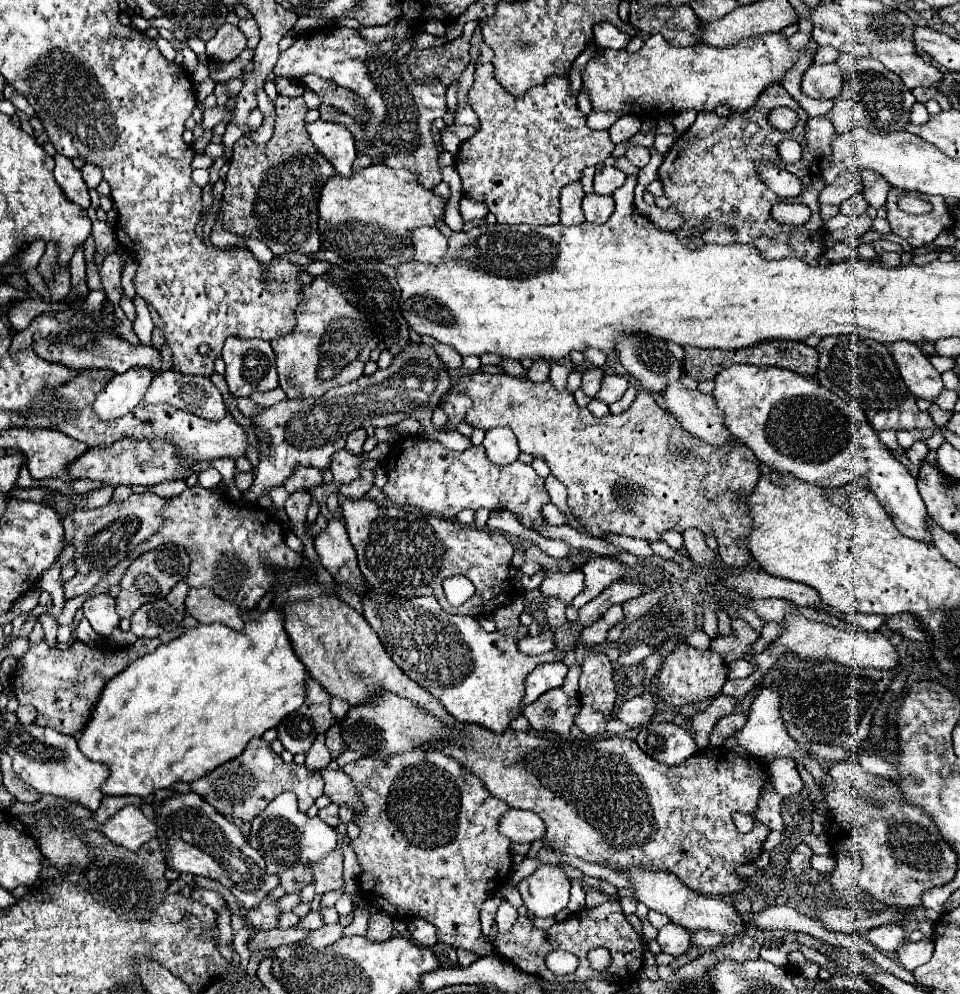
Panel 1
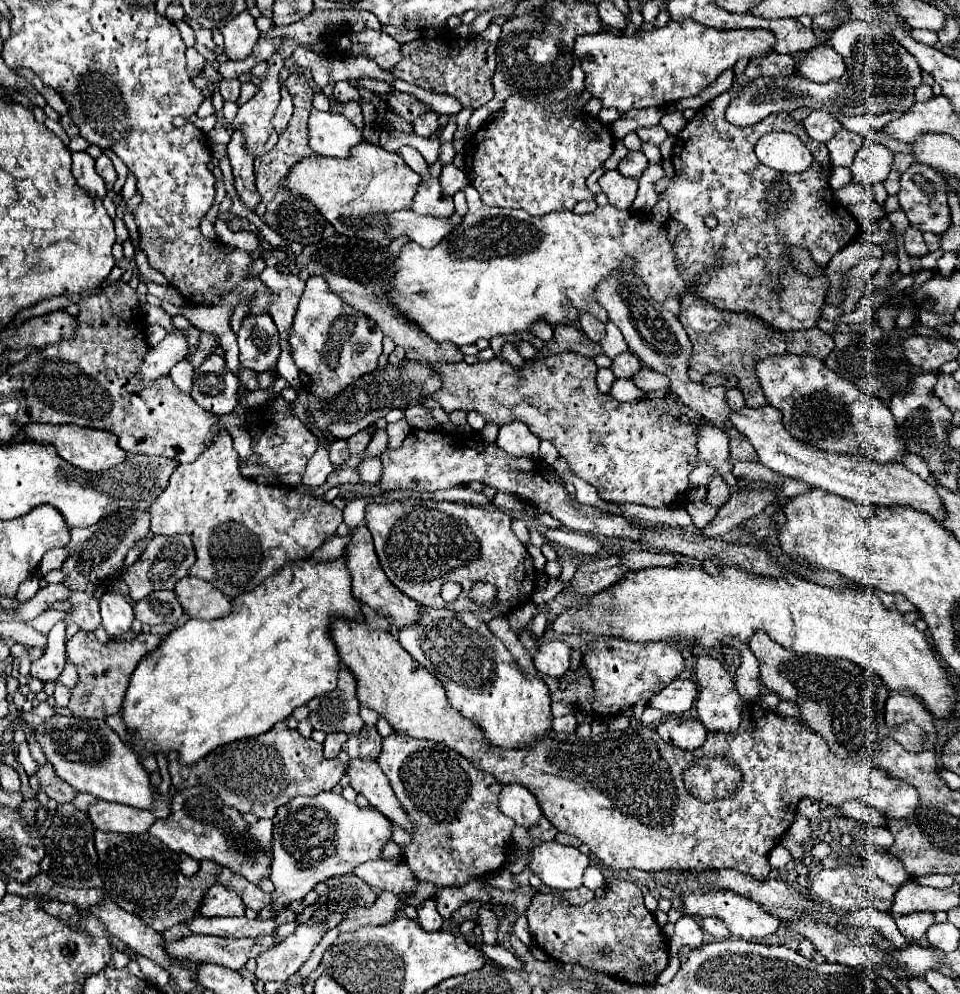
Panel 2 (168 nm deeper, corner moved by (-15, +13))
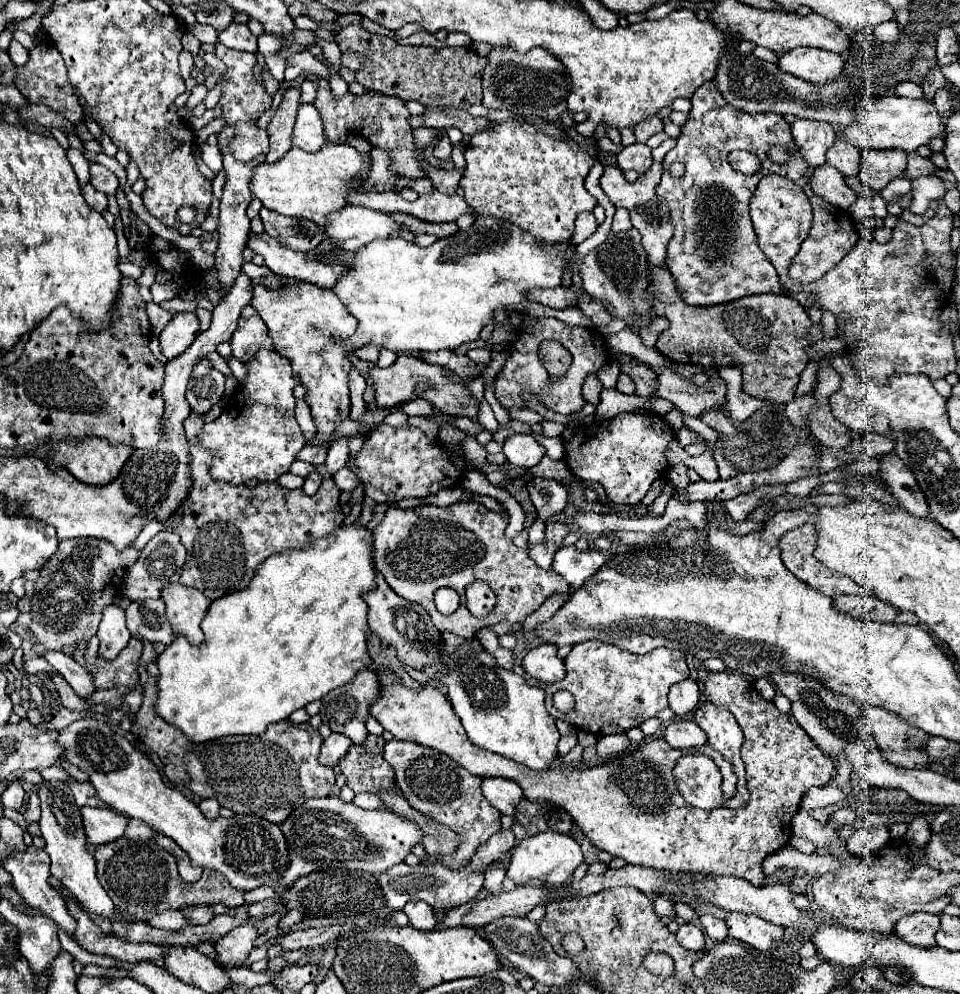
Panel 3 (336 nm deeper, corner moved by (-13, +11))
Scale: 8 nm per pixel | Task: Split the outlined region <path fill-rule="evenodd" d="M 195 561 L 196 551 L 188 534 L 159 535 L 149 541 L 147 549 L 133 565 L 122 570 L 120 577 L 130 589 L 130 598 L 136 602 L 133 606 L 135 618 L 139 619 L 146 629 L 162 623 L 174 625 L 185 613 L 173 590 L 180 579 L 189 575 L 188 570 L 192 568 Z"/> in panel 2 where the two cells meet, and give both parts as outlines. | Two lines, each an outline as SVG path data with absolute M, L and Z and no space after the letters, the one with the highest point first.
M177 534L174 536L155 536L149 541L147 549L133 565L126 567L121 572L128 589L130 598L136 603L144 599L154 591L174 590L176 583L189 575L188 570L196 561L194 544L188 534Z
M173 590L154 591L135 604L135 618L139 619L146 629L162 623L174 625L185 613Z

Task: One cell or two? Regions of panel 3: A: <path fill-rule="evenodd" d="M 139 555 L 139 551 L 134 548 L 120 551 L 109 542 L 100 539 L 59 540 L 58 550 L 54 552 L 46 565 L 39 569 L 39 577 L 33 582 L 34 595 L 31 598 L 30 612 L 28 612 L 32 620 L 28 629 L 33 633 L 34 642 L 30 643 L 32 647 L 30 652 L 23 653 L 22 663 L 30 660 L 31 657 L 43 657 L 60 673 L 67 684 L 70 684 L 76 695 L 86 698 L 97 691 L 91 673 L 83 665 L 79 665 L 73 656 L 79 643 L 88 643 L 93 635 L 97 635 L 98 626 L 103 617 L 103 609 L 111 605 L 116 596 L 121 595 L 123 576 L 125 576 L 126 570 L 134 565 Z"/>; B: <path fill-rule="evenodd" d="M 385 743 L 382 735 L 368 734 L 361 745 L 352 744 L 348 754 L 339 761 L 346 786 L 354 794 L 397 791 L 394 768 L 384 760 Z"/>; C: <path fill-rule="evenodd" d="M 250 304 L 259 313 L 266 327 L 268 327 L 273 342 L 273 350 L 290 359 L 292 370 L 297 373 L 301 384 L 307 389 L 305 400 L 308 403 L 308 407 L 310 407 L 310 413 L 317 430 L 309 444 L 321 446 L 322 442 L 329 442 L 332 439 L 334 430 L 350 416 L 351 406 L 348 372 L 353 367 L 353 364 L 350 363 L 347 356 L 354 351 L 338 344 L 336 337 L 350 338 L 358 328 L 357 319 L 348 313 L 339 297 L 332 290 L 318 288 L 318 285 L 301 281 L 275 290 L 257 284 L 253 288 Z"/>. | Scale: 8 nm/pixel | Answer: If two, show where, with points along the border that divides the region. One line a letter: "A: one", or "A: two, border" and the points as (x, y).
A: two, border (41, 656), (47, 650), (56, 649), (72, 657)
B: one
C: one

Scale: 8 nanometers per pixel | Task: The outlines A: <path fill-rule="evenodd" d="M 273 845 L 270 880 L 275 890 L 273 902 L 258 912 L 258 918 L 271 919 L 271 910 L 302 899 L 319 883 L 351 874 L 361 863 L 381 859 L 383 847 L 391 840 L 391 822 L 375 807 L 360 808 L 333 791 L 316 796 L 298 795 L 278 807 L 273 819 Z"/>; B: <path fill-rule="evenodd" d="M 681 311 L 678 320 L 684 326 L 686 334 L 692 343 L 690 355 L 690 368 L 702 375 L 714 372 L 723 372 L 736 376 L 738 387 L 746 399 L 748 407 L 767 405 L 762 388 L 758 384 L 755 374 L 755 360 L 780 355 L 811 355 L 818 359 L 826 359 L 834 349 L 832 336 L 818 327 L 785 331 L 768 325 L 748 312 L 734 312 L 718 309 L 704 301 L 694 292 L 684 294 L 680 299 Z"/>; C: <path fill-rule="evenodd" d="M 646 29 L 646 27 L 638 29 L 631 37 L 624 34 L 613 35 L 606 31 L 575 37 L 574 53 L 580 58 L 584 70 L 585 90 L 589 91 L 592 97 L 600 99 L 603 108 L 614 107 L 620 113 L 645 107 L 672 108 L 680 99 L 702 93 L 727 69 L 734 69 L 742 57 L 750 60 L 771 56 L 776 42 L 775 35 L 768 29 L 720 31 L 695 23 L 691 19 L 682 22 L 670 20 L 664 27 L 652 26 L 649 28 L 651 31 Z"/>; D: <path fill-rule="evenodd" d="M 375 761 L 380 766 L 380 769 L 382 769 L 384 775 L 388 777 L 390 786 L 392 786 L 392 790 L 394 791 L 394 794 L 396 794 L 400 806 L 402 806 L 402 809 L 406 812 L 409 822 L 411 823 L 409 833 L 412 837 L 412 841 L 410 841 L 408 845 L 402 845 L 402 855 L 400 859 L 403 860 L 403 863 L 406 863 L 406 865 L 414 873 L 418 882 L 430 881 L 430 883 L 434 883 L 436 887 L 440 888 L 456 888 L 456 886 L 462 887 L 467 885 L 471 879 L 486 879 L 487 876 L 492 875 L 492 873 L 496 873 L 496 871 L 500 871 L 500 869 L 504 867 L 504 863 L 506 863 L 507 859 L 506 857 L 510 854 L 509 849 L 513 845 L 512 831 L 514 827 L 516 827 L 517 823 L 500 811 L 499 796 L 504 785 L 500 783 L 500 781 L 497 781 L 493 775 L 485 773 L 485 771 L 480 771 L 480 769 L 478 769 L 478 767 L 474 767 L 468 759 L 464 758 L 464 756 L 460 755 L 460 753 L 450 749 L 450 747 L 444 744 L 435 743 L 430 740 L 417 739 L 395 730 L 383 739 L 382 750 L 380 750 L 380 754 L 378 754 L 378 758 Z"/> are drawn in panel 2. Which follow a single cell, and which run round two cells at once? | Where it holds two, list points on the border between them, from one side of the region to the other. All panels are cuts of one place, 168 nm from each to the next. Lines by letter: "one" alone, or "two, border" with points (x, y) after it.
A: one
B: one
C: one
D: one

